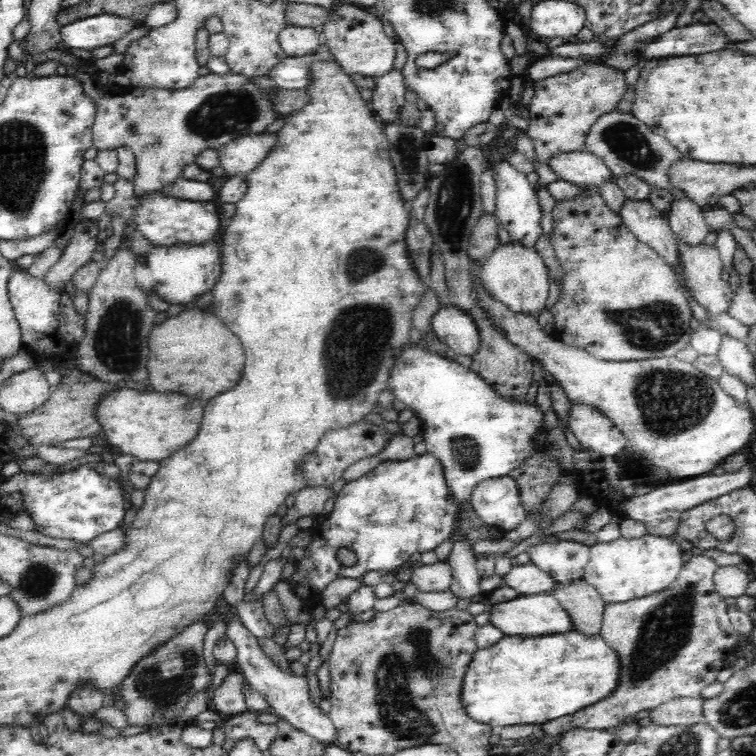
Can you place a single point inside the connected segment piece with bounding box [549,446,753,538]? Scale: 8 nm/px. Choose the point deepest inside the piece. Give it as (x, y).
(661, 511)

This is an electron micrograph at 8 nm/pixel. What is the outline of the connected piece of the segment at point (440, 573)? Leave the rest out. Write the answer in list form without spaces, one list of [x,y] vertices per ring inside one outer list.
[[[446,561],[420,566],[412,572],[409,584],[419,592],[445,592],[453,582],[452,568]]]

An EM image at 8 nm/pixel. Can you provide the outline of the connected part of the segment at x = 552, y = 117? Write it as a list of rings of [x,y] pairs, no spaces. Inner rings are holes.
[[[580,63],[574,69],[558,72],[534,86],[536,93],[530,102],[530,127],[526,134],[532,138],[536,155],[542,162],[556,152],[582,151],[592,122],[602,114],[616,110],[629,87],[626,69],[608,63]]]

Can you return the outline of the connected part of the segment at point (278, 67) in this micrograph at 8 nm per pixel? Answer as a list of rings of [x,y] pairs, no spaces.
[[[308,56],[284,57],[265,72],[266,78],[278,88],[296,90],[308,84],[307,80]]]

